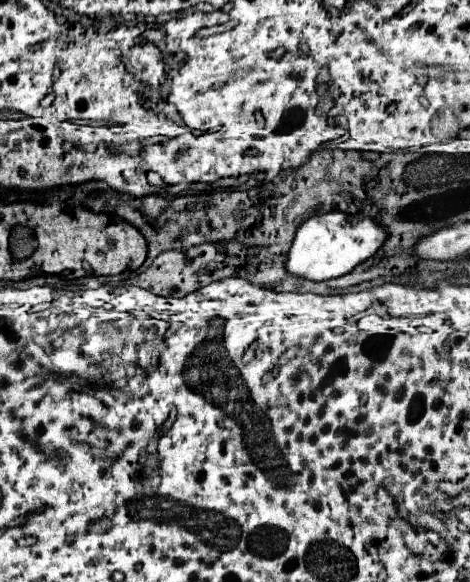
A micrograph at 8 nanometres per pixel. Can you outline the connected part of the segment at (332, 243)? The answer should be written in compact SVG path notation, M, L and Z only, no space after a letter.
M340 211L314 215L298 227L292 247L286 253L284 269L290 275L310 281L336 279L350 273L356 265L372 257L378 251L378 247L384 243L384 239L386 239L384 229L378 227L366 215L348 215Z

